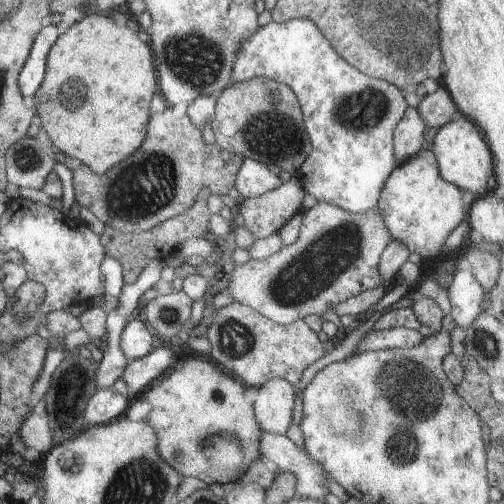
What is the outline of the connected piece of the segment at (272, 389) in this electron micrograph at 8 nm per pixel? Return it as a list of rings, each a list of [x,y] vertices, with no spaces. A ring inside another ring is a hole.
[[[280,377],[255,389],[253,405],[256,411],[256,422],[263,431],[286,435],[293,423],[294,397],[294,386]]]

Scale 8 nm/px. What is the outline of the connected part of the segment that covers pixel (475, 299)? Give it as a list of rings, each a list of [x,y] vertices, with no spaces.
[[[470,269],[456,270],[447,285],[452,318],[457,326],[466,330],[484,312],[480,306],[485,301],[485,290]]]

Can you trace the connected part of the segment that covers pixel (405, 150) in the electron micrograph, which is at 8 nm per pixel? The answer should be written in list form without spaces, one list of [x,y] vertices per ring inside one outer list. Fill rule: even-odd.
[[[408,107],[407,114],[396,125],[394,134],[395,162],[404,163],[424,146],[425,122],[417,109]]]

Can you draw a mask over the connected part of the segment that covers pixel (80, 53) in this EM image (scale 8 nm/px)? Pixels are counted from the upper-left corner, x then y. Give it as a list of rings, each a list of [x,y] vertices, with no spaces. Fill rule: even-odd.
[[[97,10],[85,11],[85,17],[80,22],[76,22],[62,33],[57,41],[50,47],[47,54],[46,74],[40,88],[35,92],[37,114],[40,116],[42,128],[46,130],[50,136],[54,148],[62,154],[65,154],[69,159],[76,158],[80,160],[82,165],[88,165],[97,175],[101,175],[110,170],[112,166],[118,165],[125,158],[134,154],[139,149],[142,140],[147,138],[146,124],[148,124],[148,108],[150,108],[150,100],[154,98],[158,86],[159,78],[156,78],[156,70],[154,70],[154,60],[152,60],[152,50],[146,42],[142,42],[138,38],[138,33],[134,34],[128,26],[120,28],[116,26],[110,16],[102,16],[102,13]]]

